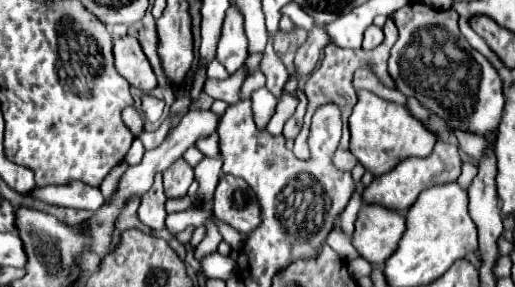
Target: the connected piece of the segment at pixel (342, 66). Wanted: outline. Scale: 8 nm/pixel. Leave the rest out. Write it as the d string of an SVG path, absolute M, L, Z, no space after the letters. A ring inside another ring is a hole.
M388 18L386 24L384 24L384 36L386 36L384 42L382 42L378 48L374 48L374 50L364 50L364 48L344 50L344 48L338 48L336 44L328 44L328 46L324 48L326 54L324 54L324 60L322 60L322 64L320 64L320 96L308 96L308 110L306 110L306 116L304 116L304 124L302 124L300 134L298 134L296 140L294 140L294 148L292 148L292 152L294 152L296 158L300 158L300 160L308 160L308 158L310 158L310 150L308 150L308 144L306 144L310 120L312 120L314 112L316 112L320 106L332 102L332 104L336 104L336 106L340 108L340 112L342 112L342 140L340 140L340 144L338 144L338 150L336 150L332 162L334 162L334 166L338 166L340 170L352 170L352 168L356 166L358 160L356 160L356 158L350 154L350 150L348 150L348 138L350 138L350 134L348 134L348 116L350 116L350 112L352 112L352 108L354 108L354 104L356 104L356 90L354 90L354 86L352 86L352 74L356 72L356 68L368 66L368 68L374 68L374 74L382 80L384 86L394 88L394 82L392 82L390 74L388 74L388 58L390 58L390 48L392 48L394 42L398 40L398 28L394 26L394 22L392 22L390 18Z

